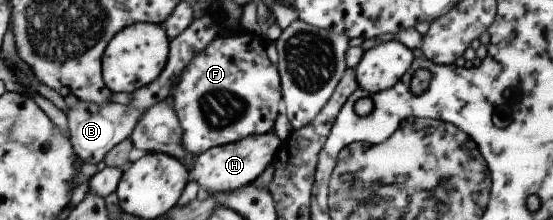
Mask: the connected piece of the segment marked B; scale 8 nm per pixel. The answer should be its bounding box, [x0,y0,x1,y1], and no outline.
[66,101,147,165]

